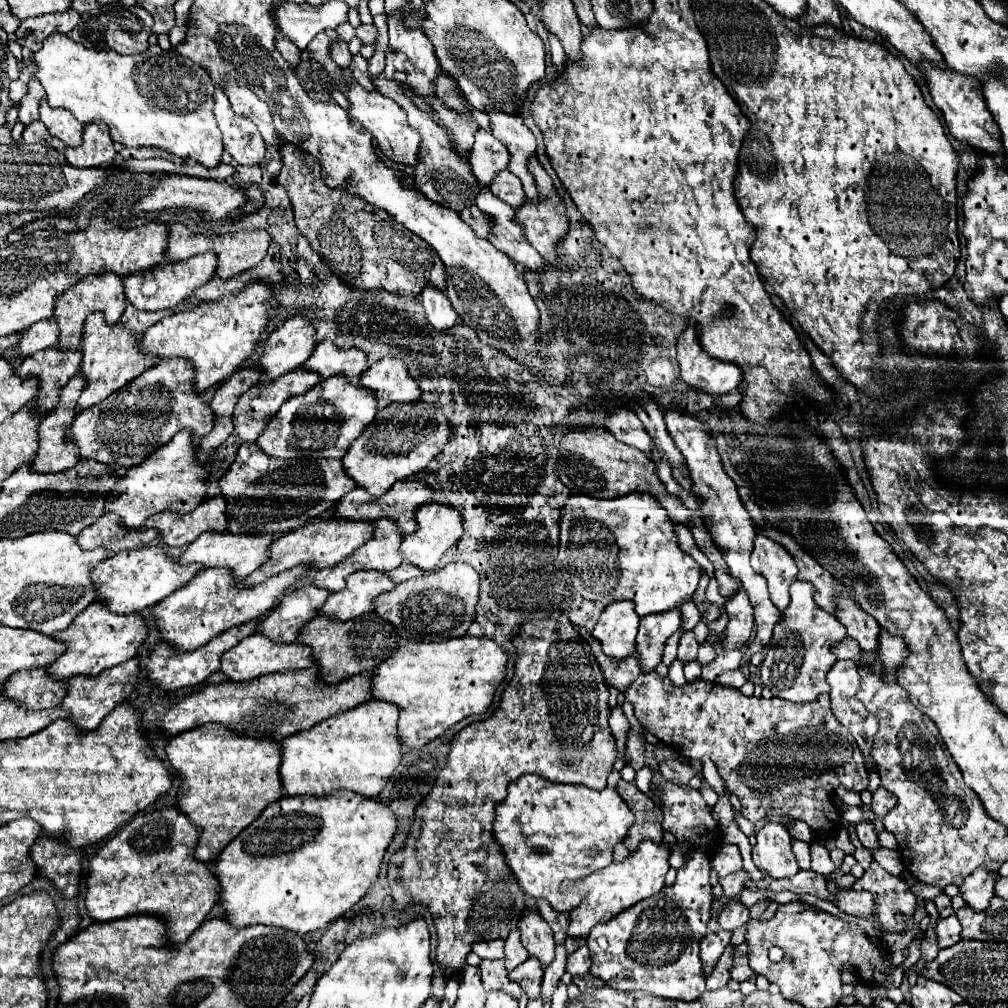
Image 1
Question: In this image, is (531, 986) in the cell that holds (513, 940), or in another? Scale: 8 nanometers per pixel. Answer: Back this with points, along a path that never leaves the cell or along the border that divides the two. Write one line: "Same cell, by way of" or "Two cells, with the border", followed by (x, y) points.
Two cells, with the border (508, 971), (513, 971), (515, 968), (517, 968), (517, 966), (520, 966), (522, 963), (525, 963), (525, 960), (528, 960), (530, 957)

